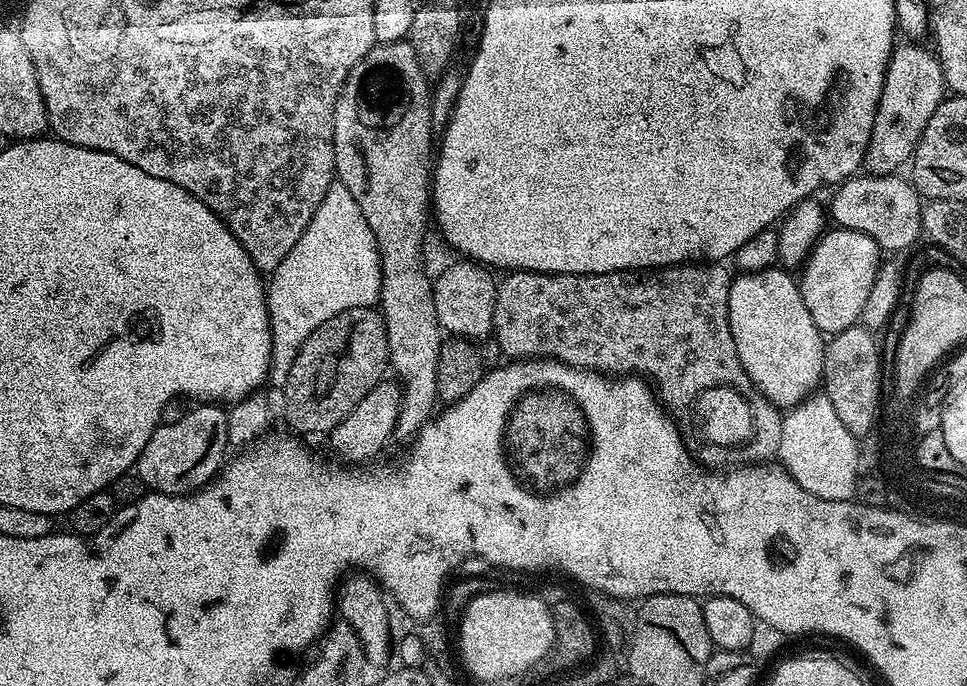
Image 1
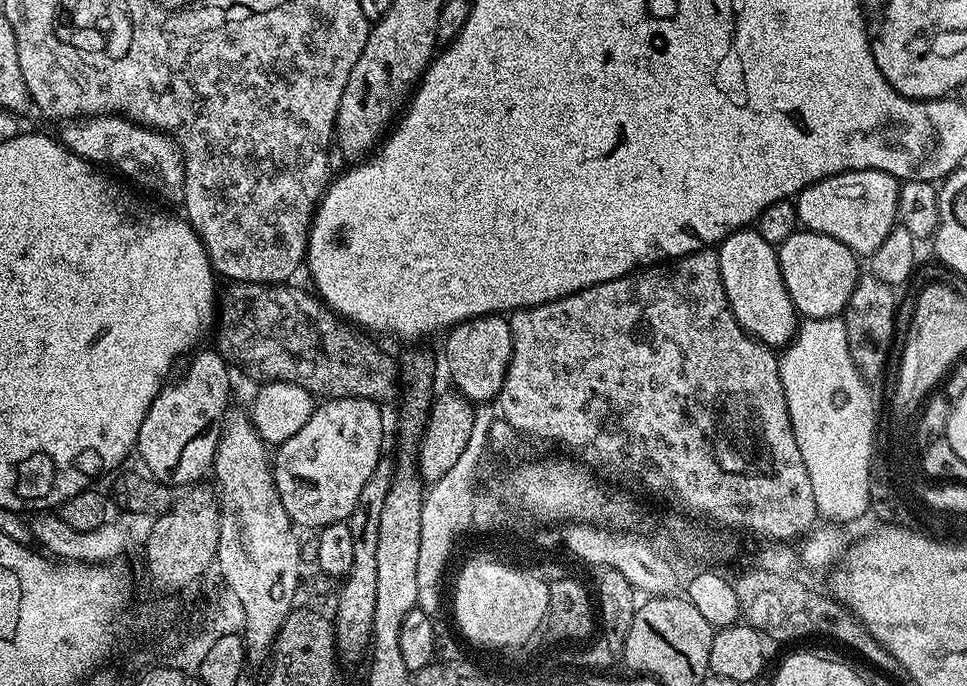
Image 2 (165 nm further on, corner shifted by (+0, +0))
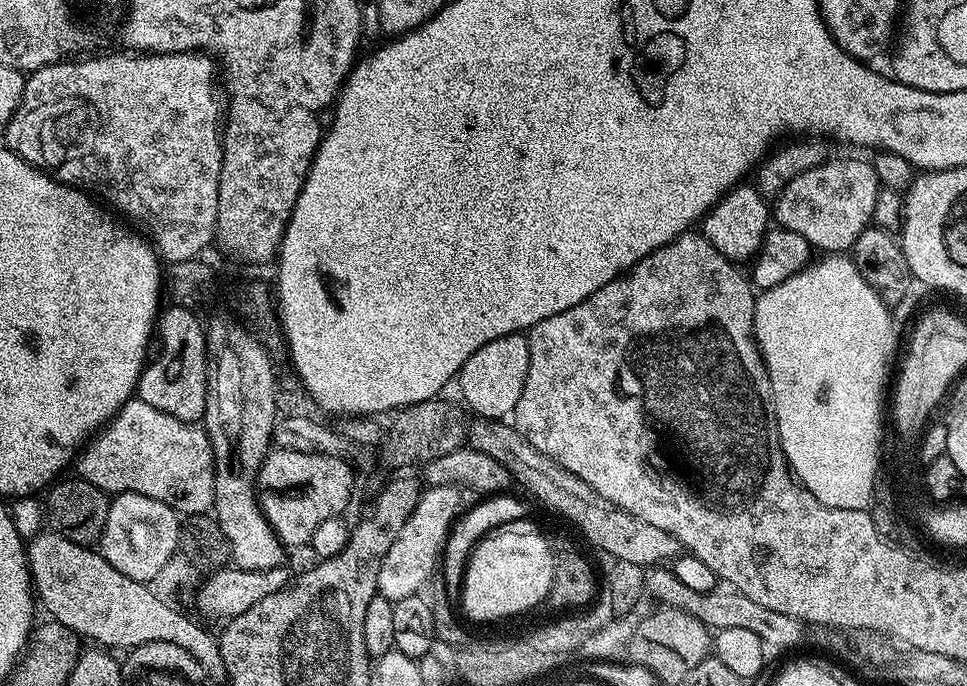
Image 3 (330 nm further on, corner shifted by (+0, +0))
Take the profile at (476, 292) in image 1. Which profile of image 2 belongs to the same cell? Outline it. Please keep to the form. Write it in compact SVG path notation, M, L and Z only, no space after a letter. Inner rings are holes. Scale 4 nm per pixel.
M500 314L479 316L447 329L444 338L444 364L452 379L451 387L473 402L495 401L502 390L512 357L512 331L508 320Z

